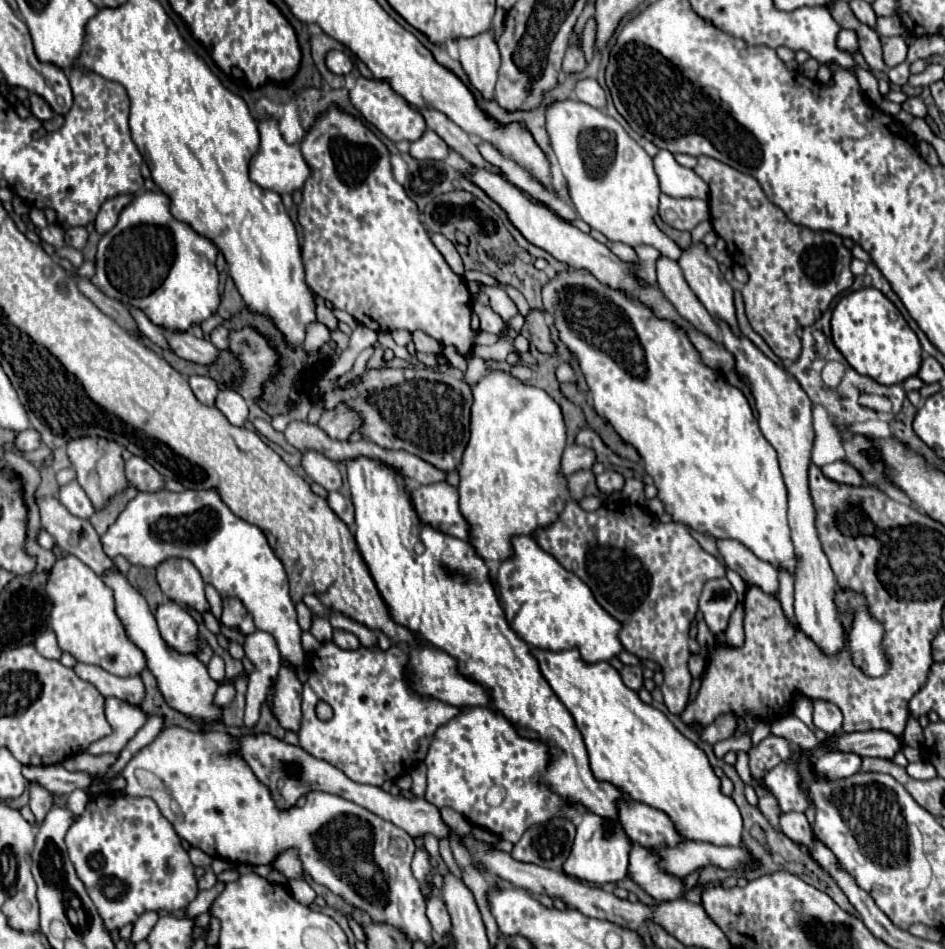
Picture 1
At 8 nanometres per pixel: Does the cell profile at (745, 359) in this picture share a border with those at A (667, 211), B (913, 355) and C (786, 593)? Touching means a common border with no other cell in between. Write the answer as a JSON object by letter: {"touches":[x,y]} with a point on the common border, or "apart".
{"A":"apart","B":"apart","C":{"touches":[793,599]}}

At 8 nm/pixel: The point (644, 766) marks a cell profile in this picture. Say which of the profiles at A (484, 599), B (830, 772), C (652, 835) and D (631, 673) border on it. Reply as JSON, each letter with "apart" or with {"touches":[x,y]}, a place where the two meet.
{"A":{"touches":[574,722]},"B":"apart","C":{"touches":[656,809]},"D":{"touches":[625,683]}}

